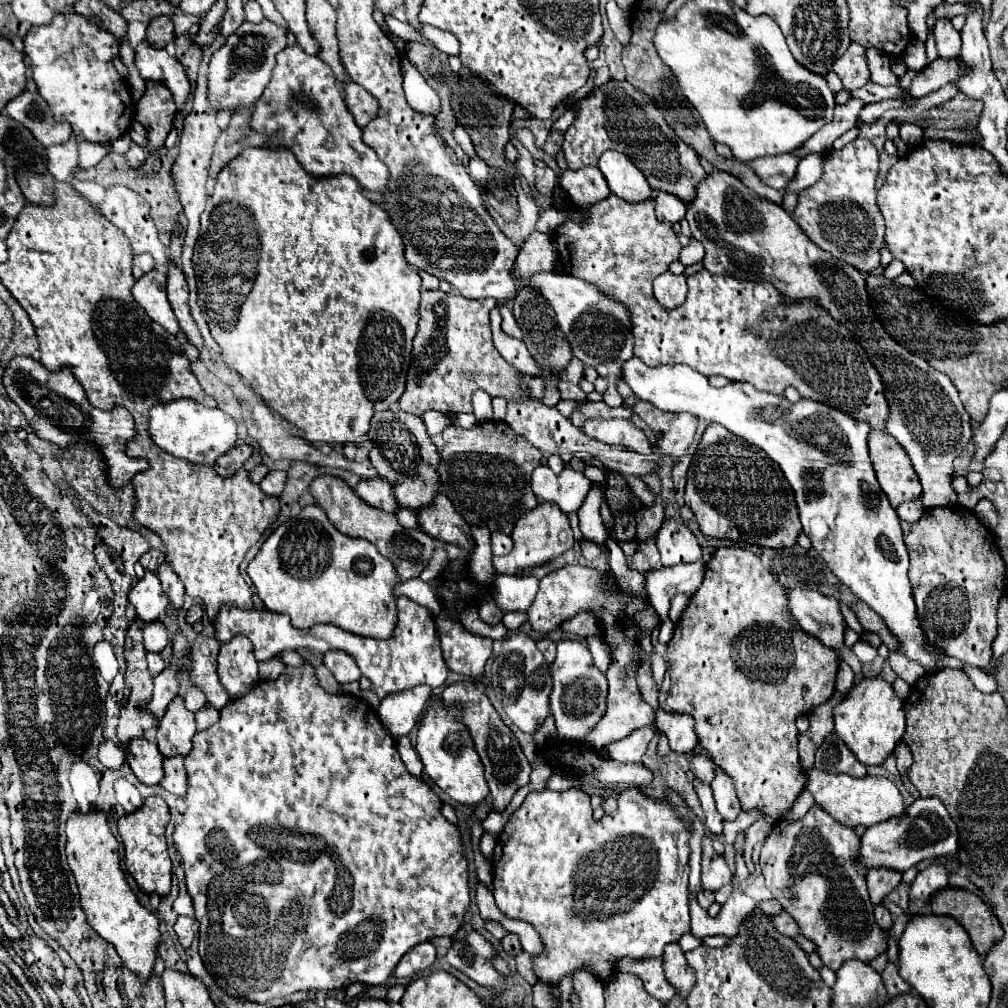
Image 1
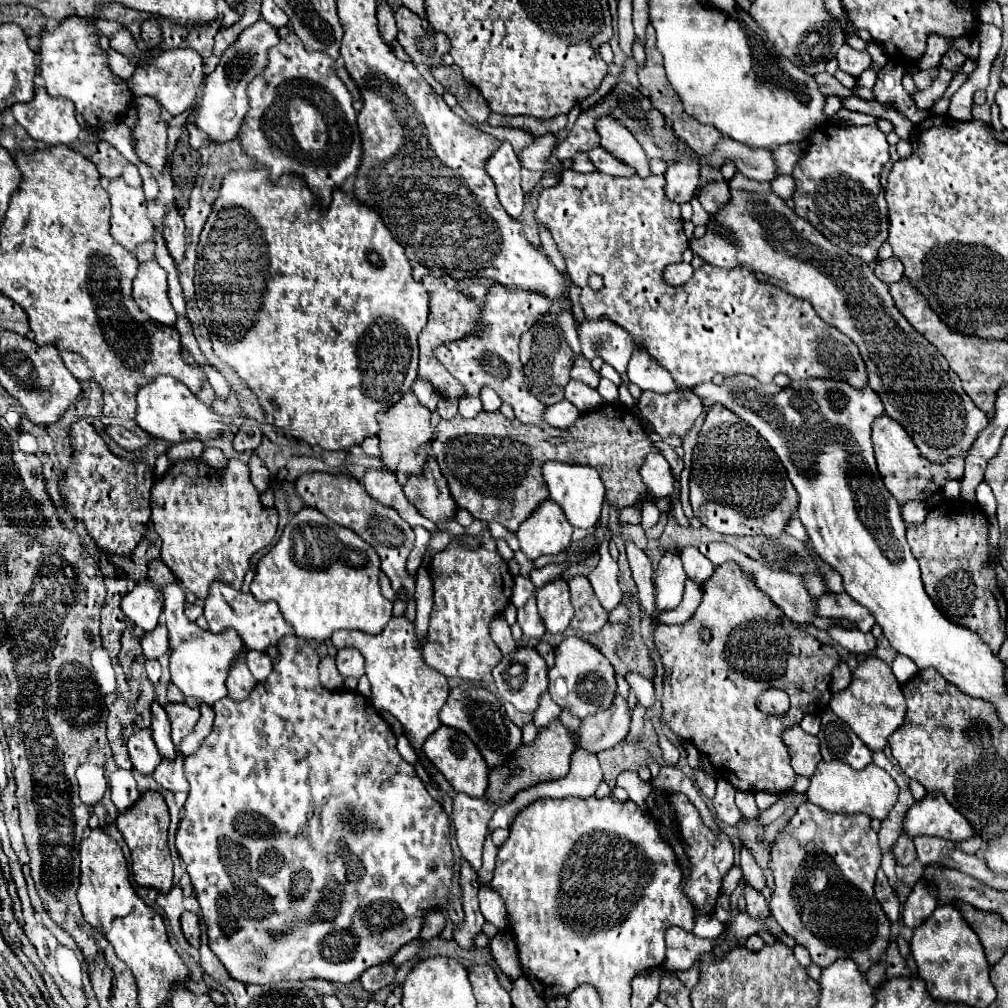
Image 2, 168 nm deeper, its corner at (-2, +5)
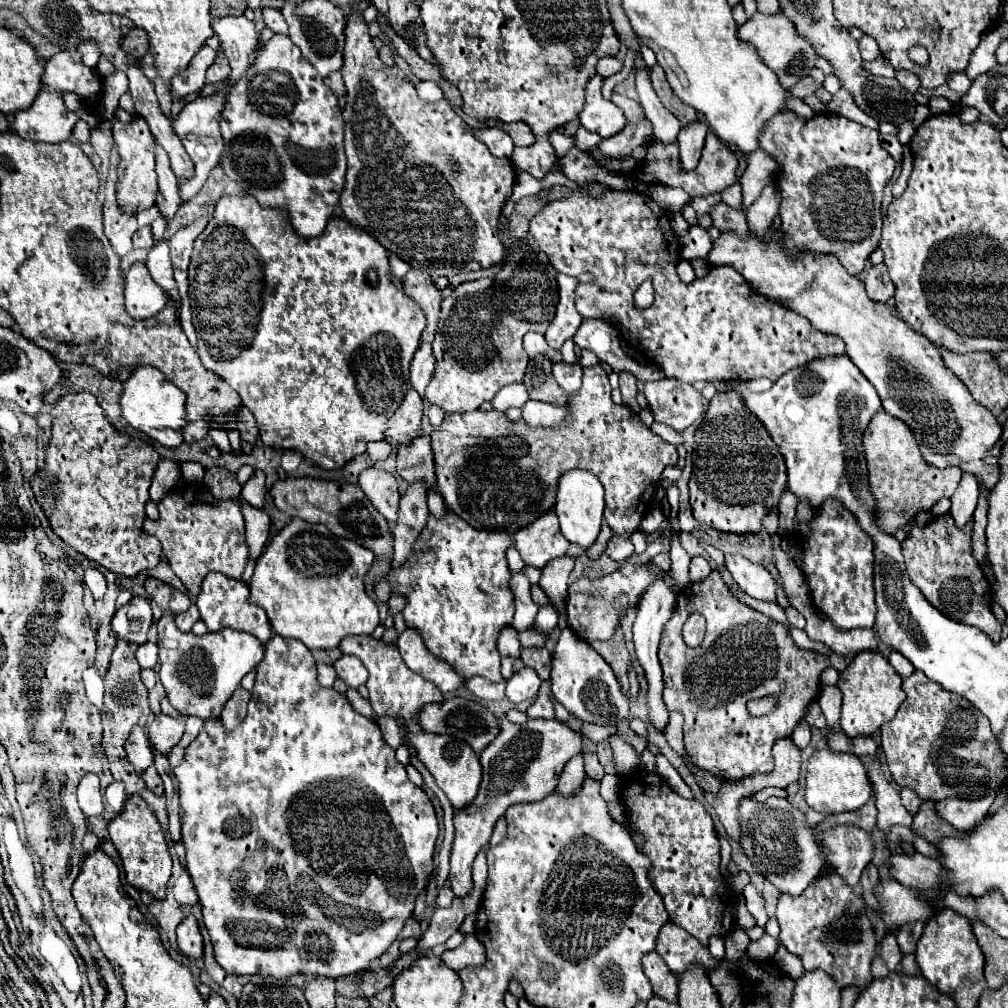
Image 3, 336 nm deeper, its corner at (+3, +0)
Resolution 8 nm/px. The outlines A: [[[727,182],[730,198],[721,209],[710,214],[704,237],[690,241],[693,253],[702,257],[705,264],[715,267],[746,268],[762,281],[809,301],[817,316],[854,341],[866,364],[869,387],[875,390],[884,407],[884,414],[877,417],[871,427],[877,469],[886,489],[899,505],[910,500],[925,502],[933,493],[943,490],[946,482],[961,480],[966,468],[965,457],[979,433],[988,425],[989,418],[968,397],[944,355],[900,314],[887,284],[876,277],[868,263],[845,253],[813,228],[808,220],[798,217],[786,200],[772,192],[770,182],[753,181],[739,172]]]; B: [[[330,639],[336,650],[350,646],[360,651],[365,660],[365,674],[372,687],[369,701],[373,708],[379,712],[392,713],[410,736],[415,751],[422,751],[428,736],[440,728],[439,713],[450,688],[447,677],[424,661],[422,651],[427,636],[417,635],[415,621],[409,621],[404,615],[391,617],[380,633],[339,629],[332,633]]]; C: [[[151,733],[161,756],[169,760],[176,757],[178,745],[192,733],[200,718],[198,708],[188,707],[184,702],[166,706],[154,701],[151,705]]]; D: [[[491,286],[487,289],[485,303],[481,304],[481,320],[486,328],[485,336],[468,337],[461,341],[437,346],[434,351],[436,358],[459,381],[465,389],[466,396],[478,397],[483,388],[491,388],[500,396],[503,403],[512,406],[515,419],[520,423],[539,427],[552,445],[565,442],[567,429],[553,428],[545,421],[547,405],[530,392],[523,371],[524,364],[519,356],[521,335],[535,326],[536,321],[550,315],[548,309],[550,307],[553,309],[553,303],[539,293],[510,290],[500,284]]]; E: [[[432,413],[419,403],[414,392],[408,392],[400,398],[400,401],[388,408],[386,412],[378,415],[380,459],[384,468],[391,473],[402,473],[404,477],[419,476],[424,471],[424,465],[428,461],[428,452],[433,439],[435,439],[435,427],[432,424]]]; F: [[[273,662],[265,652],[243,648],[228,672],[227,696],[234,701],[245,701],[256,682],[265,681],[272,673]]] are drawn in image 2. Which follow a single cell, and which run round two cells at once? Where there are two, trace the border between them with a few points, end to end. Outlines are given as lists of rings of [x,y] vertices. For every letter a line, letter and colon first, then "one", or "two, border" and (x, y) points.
A: two, border (884, 414), (901, 426), (927, 460), (942, 463), (956, 455), (964, 458)
B: one
C: two, border (164, 707), (170, 725), (170, 738), (177, 747)
D: one
E: one
F: two, border (247, 650), (247, 667), (257, 681)

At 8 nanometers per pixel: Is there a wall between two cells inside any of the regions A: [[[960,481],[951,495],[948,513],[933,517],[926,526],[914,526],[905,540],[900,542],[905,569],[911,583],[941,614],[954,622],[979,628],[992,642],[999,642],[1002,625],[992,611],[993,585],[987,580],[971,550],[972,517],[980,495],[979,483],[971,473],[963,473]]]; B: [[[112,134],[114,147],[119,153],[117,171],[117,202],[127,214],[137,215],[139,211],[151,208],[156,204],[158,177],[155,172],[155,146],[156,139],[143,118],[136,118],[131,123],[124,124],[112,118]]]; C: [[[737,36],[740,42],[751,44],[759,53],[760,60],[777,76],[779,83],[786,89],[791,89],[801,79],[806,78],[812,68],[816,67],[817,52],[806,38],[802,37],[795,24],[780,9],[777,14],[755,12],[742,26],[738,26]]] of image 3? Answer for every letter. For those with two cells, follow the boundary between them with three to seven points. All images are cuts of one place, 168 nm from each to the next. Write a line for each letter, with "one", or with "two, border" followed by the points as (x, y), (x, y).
A: two, border (948, 513), (959, 526), (963, 526), (971, 521)
B: one
C: one

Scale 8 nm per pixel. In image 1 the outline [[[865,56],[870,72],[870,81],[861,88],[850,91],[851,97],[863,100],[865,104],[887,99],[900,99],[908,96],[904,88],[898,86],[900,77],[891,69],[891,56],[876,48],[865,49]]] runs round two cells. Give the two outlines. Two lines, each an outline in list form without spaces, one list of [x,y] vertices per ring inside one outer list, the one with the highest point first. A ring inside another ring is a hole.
[[[876,48],[865,49],[865,56],[870,72],[870,81],[880,86],[895,86],[900,77],[896,76],[891,69],[891,56]]]
[[[871,81],[866,82],[861,88],[851,90],[850,94],[851,97],[863,100],[865,104],[887,99],[900,99],[909,95],[907,90],[900,88],[898,85],[880,86],[880,84],[874,84],[874,82]]]

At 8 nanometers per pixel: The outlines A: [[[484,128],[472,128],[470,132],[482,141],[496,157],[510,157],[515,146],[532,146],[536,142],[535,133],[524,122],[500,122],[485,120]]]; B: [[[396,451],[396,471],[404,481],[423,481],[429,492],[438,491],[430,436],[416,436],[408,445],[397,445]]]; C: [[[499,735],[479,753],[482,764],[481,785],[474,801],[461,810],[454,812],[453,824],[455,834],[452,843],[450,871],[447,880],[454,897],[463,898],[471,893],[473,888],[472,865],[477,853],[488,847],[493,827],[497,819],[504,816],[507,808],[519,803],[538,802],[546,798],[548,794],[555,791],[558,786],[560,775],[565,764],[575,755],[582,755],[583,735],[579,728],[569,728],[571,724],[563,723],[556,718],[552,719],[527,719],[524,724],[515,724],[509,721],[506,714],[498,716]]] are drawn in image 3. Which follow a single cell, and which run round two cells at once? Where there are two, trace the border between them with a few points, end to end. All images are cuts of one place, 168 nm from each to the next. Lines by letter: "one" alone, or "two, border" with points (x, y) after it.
A: two, border (487, 126), (494, 125), (499, 127), (510, 138), (514, 146)
B: one
C: one

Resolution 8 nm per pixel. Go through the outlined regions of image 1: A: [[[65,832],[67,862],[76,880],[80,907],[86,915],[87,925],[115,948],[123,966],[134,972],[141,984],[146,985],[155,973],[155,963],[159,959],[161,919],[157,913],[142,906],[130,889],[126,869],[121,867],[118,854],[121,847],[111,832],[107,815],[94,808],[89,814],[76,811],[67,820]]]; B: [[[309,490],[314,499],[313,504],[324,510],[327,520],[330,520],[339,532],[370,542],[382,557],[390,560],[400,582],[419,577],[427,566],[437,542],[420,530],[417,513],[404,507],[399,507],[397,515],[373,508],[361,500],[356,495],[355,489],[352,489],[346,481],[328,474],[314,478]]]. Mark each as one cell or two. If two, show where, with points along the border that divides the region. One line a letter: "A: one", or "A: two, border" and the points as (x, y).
A: one
B: two, border (396, 515), (395, 518), (403, 526), (419, 530)

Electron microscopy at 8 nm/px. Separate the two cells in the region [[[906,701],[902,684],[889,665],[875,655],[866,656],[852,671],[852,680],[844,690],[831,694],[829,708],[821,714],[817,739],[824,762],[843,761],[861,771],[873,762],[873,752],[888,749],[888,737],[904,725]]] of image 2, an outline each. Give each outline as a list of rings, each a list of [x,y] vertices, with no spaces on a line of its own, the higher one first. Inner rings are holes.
[[[875,655],[866,656],[852,671],[852,680],[844,690],[831,694],[829,708],[848,728],[859,737],[869,751],[888,749],[888,737],[904,725],[907,711],[902,684],[896,680],[889,665]]]
[[[830,708],[821,714],[817,739],[824,762],[843,761],[857,771],[873,762],[873,751]]]

